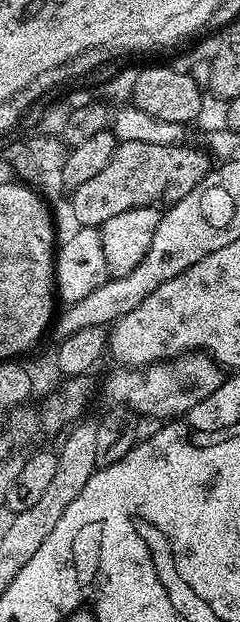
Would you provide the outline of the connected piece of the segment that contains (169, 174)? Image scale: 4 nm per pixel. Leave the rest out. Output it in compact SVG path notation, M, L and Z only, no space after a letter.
M143 141L117 142L114 157L110 157L109 163L96 176L90 177L90 181L82 181L82 185L71 192L75 226L98 229L110 221L110 217L118 217L118 213L159 204L163 195L168 205L186 197L186 193L197 187L210 172L209 156L203 150L195 151L188 146L145 145Z

